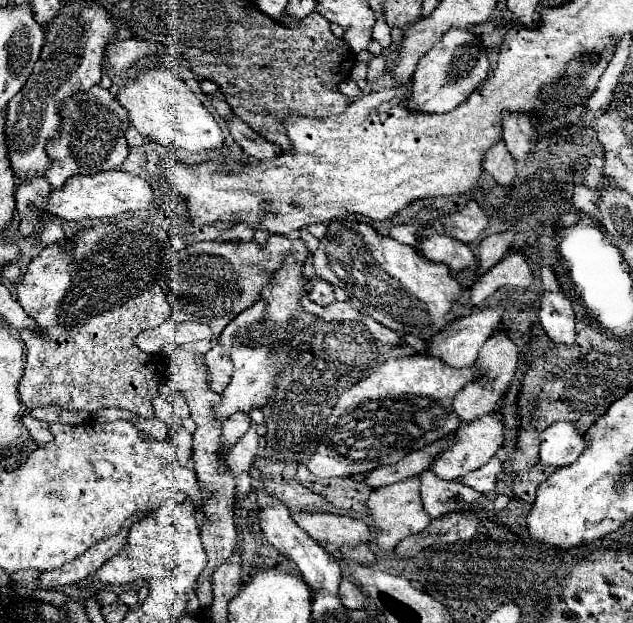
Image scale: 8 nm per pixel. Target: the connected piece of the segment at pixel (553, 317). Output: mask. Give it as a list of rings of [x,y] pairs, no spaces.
[[[543,293],[539,321],[545,333],[559,345],[575,345],[575,311],[563,293]]]

